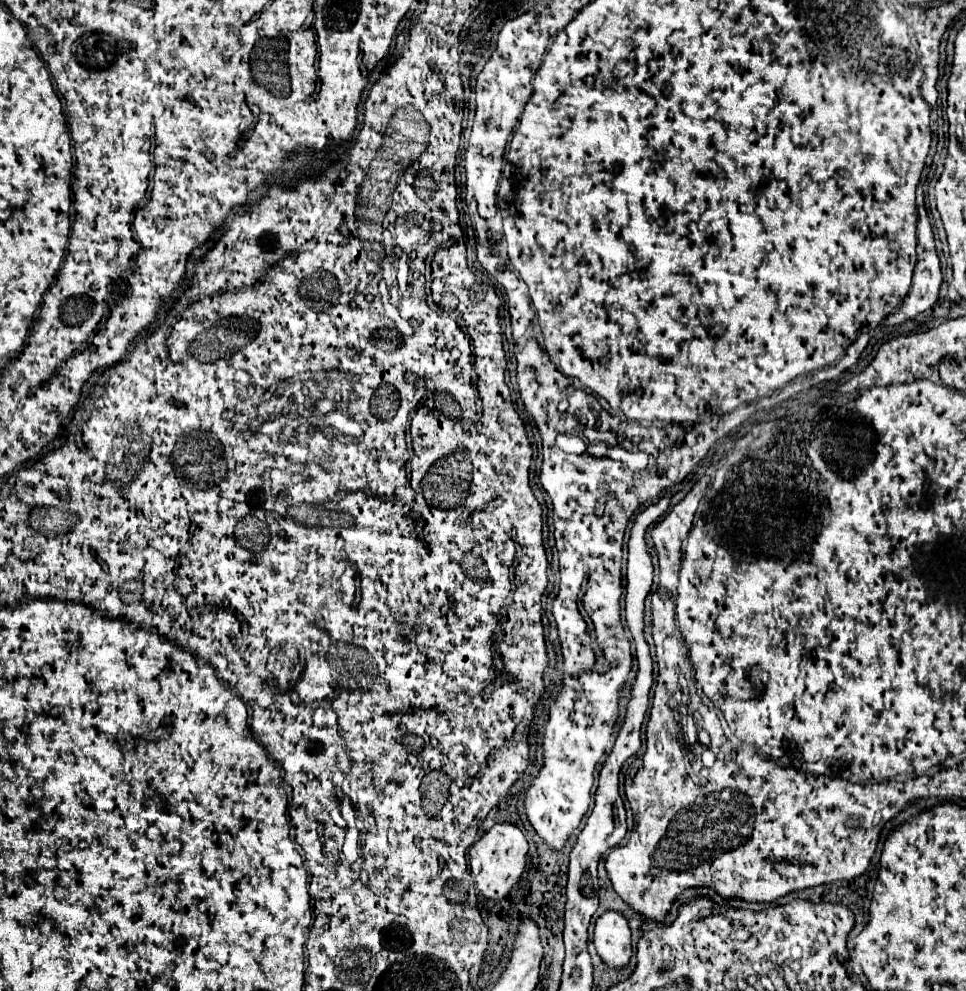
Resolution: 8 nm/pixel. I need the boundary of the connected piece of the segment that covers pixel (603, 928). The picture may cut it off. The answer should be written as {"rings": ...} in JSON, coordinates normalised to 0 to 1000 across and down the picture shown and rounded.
{"rings":[[[627,919],[615,935],[615,954],[629,976],[644,976],[654,964],[654,941],[650,927],[642,919]]]}

